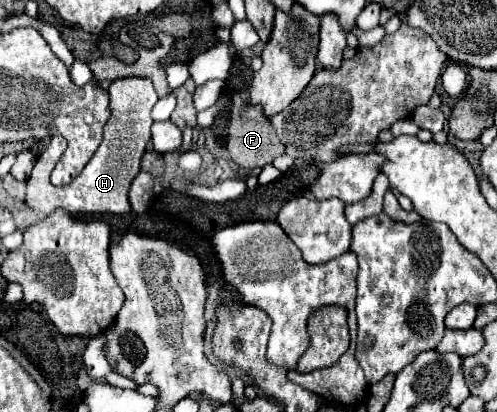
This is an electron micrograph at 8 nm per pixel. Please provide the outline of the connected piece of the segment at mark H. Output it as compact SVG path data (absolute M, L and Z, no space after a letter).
M125 77L125 79L115 79L111 83L111 87L109 87L109 101L111 101L111 119L103 127L103 143L99 145L97 153L85 165L85 171L81 171L71 183L61 185L61 187L51 183L51 171L55 169L56 163L67 148L67 142L61 135L52 137L51 145L37 157L33 173L31 173L31 177L27 179L27 185L25 185L25 205L27 205L29 213L33 213L35 217L43 219L51 211L55 211L57 207L63 207L63 209L67 209L71 213L115 213L115 215L123 215L123 213L131 211L129 201L127 201L127 191L129 191L131 179L139 173L141 155L145 153L145 145L147 145L147 141L151 137L151 125L153 125L151 109L157 103L157 93L153 89L151 79Z

